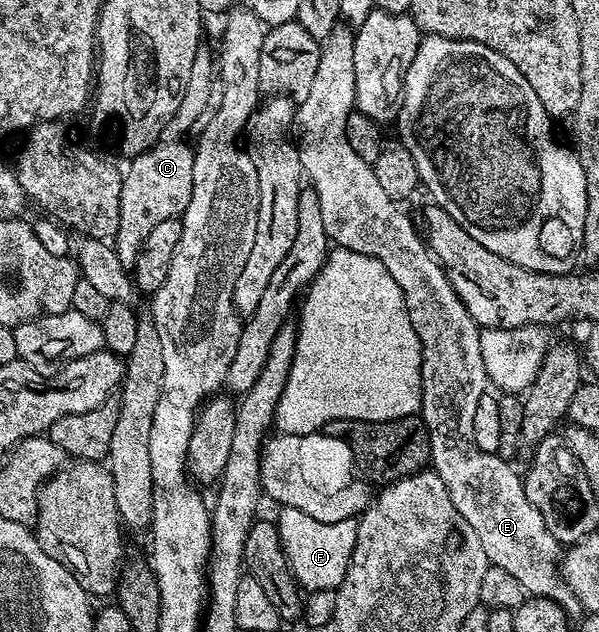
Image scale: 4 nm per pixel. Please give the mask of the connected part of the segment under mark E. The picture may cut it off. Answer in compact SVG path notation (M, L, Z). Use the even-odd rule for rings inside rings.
M347 24L334 26L327 38L322 39L317 74L313 76L313 84L309 87L309 96L298 99L295 108L293 141L299 150L306 181L315 189L315 198L319 201L317 221L325 228L328 239L338 249L361 252L365 256L381 260L381 264L385 264L385 272L389 272L393 280L397 280L397 288L401 288L403 293L403 308L407 311L409 324L413 324L413 332L417 332L417 340L421 344L421 417L428 432L431 453L429 466L437 472L437 476L441 476L445 489L449 491L449 500L453 500L457 512L461 512L469 528L477 532L477 540L481 540L481 548L485 548L488 563L497 568L505 568L505 572L511 573L521 583L524 595L548 598L562 610L578 611L579 599L568 588L561 573L561 543L551 535L549 528L545 528L541 512L537 512L537 508L529 504L520 471L515 471L515 466L510 461L499 458L497 454L481 452L481 448L477 448L477 442L473 440L473 416L477 409L477 400L481 400L481 396L489 390L479 339L481 328L475 323L473 316L469 316L457 292L453 292L445 272L439 267L434 254L428 250L416 223L414 226L410 216L403 211L404 207L394 202L381 189L374 165L361 160L361 156L353 152L347 139L345 124L355 110L354 43L355 35L352 27Z

